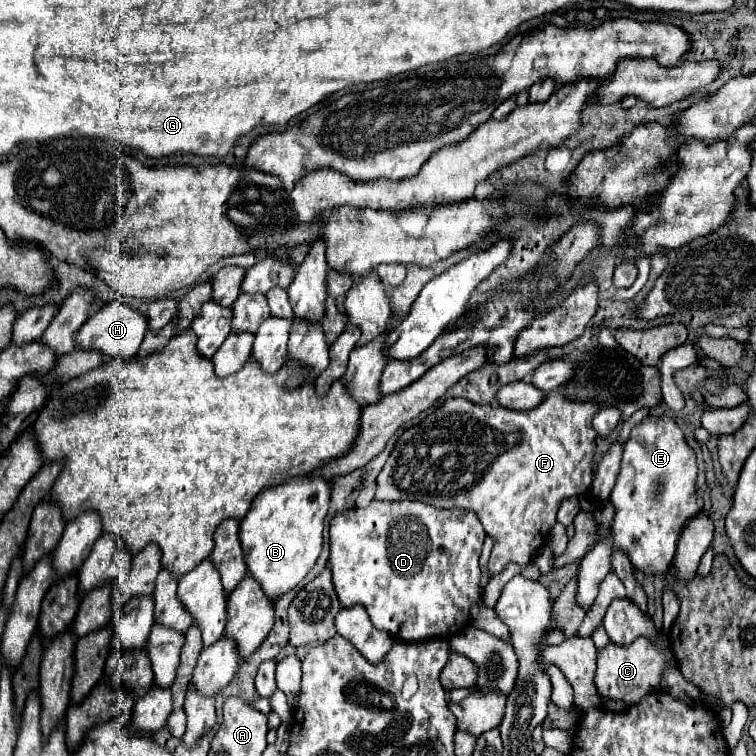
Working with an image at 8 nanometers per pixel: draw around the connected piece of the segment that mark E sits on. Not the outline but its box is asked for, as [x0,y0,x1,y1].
[577,415,703,609]

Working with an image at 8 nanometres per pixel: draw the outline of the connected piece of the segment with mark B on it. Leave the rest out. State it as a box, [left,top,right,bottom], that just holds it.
[241,475,331,599]

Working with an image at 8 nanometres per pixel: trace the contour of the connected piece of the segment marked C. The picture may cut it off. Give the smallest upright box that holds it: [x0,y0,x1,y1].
[595,629,677,703]

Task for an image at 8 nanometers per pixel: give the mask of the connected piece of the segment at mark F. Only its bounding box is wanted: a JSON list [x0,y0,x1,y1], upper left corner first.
[377,391,597,577]

